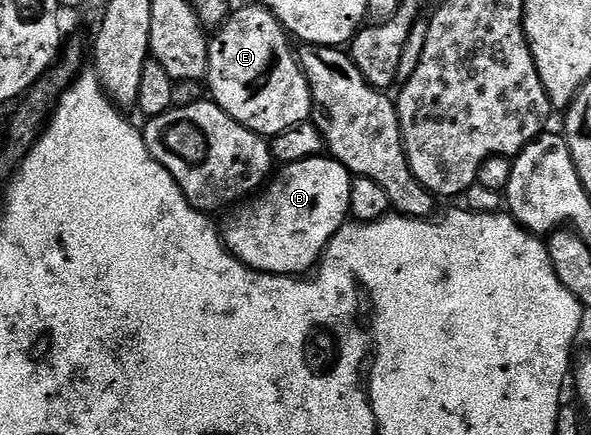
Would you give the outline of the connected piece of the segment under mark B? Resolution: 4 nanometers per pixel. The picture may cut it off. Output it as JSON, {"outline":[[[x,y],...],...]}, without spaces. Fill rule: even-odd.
{"outline":[[[326,154],[314,155],[305,161],[282,164],[270,176],[266,186],[254,197],[236,206],[230,212],[232,215],[228,217],[227,224],[222,224],[221,238],[227,250],[252,271],[264,271],[266,275],[306,276],[307,270],[310,267],[312,270],[322,259],[327,242],[348,222],[351,213],[349,193],[352,178],[349,168]]]}

